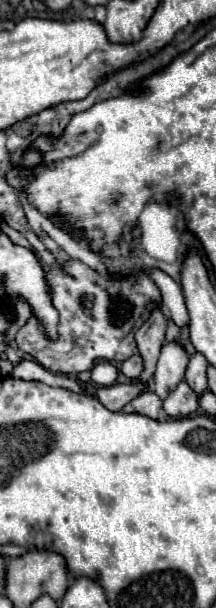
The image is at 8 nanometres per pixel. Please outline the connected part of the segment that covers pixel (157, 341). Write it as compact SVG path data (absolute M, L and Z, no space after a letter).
M156 306L150 314L150 318L140 326L140 330L136 332L136 342L138 342L138 352L144 358L144 372L140 376L140 382L146 384L152 374L154 374L154 366L156 360L160 356L160 348L164 344L164 336L166 336L166 318L160 306Z

